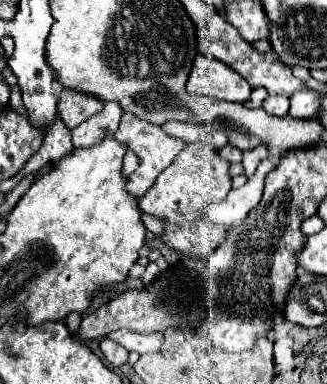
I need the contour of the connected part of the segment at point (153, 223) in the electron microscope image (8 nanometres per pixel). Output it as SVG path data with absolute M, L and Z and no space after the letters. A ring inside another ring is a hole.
M142 214L142 216L140 216L140 220L142 220L144 228L146 228L146 230L150 230L152 234L156 234L156 236L160 236L160 234L162 234L162 230L164 230L164 222L160 222L158 218L150 218L148 214Z

